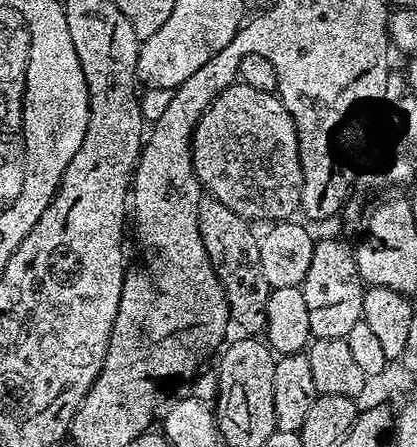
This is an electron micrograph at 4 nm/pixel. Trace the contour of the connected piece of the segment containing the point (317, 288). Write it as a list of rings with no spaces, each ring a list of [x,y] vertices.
[[[320,238],[313,249],[313,262],[309,264],[309,273],[305,273],[302,289],[315,339],[346,339],[349,329],[363,318],[365,284],[359,275],[352,244]]]

